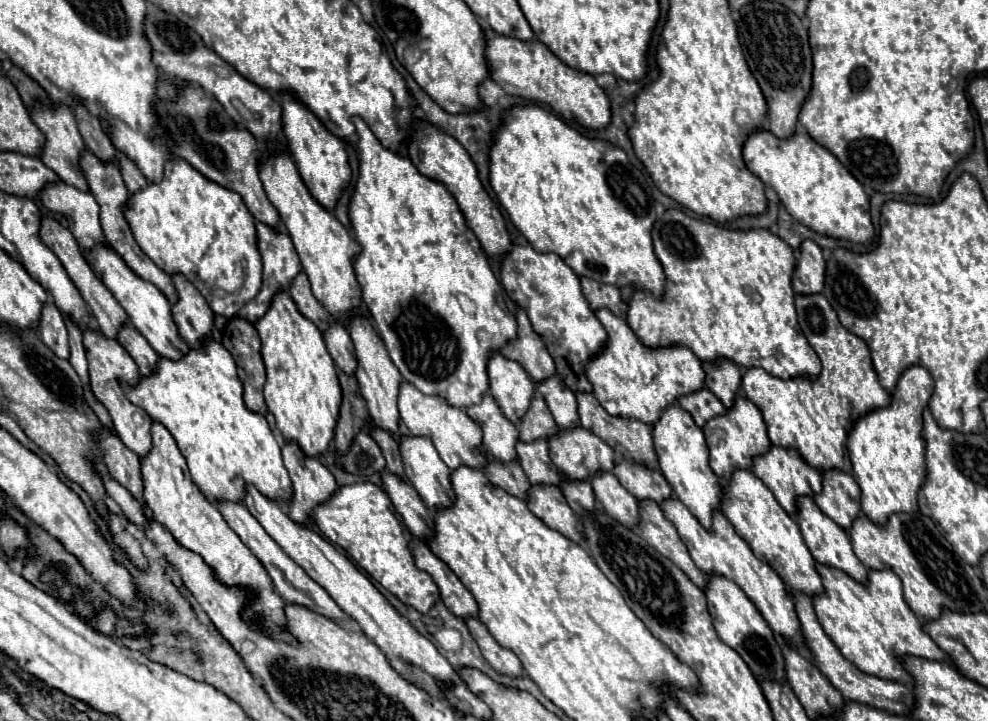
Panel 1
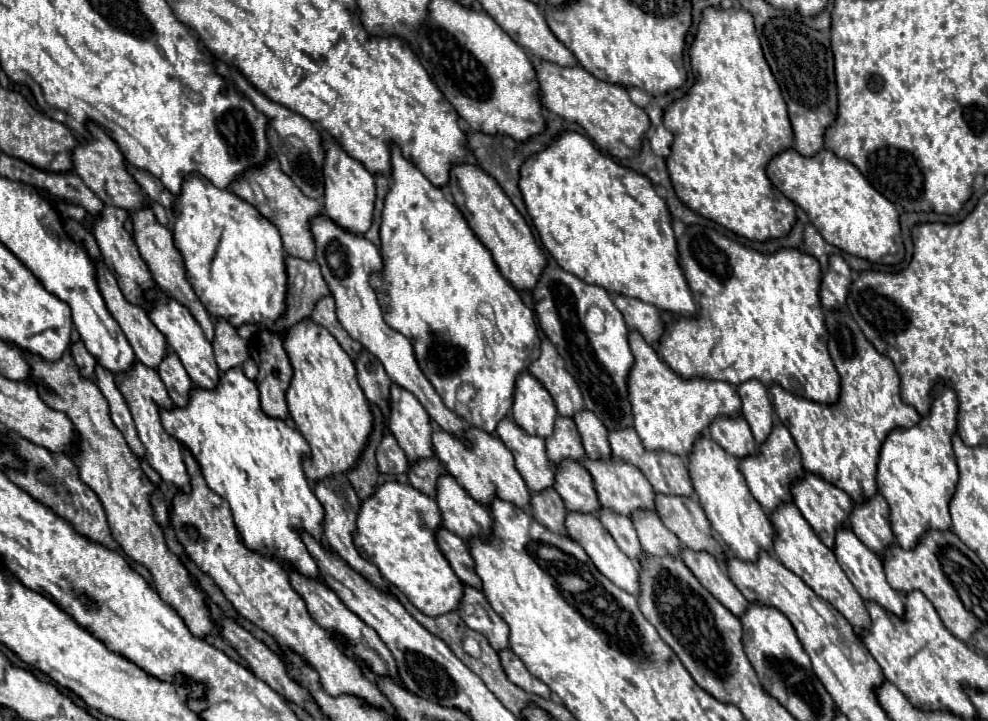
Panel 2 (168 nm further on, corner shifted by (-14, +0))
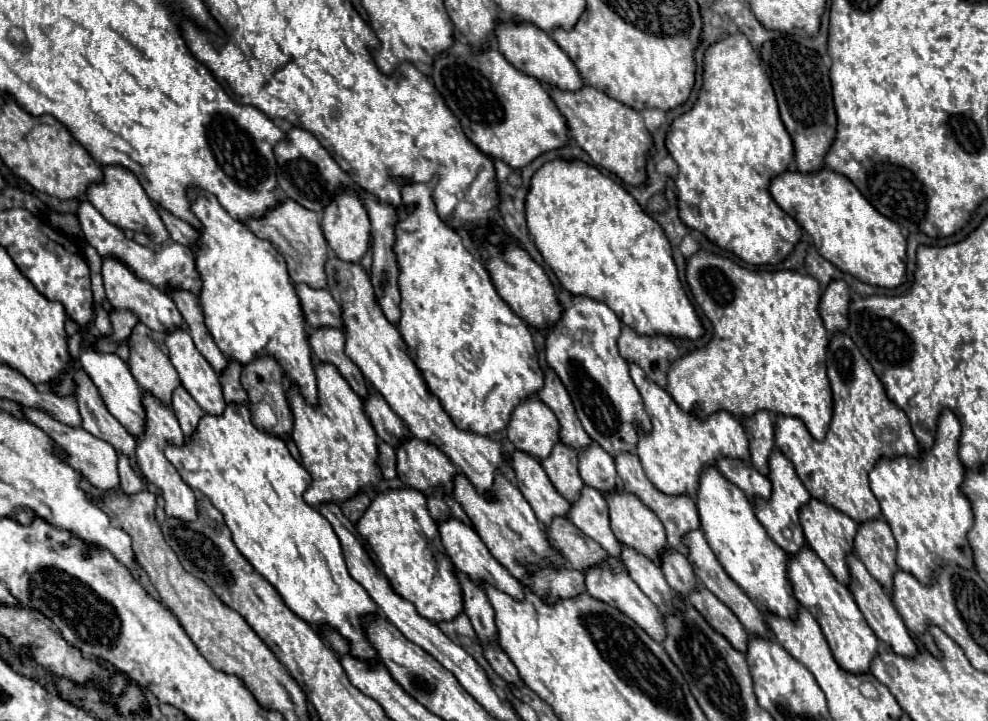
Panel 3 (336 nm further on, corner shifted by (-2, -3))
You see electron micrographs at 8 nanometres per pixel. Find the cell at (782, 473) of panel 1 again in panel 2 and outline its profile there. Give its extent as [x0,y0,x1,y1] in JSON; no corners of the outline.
[791,472,853,548]

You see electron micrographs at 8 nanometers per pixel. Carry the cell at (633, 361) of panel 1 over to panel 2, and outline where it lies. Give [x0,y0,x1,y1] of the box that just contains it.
[629,332,741,456]

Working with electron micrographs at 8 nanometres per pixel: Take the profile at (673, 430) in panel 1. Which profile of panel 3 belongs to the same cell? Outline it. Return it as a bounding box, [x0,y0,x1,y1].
[695,465,797,617]

